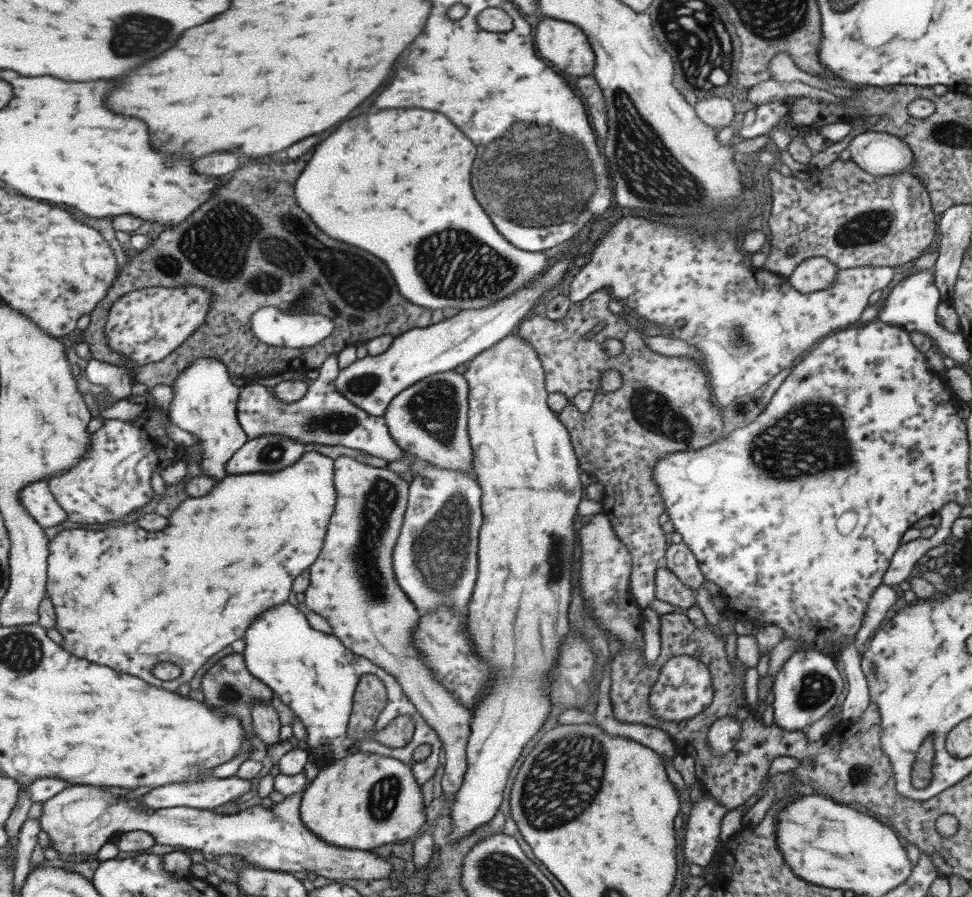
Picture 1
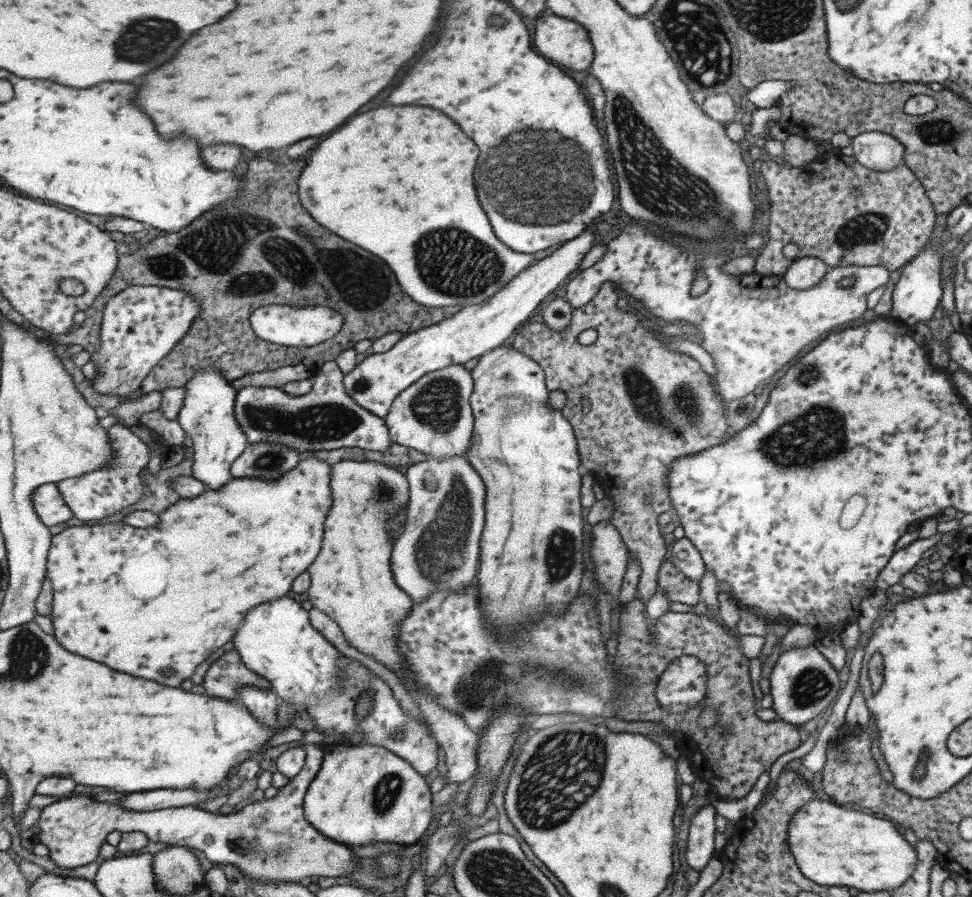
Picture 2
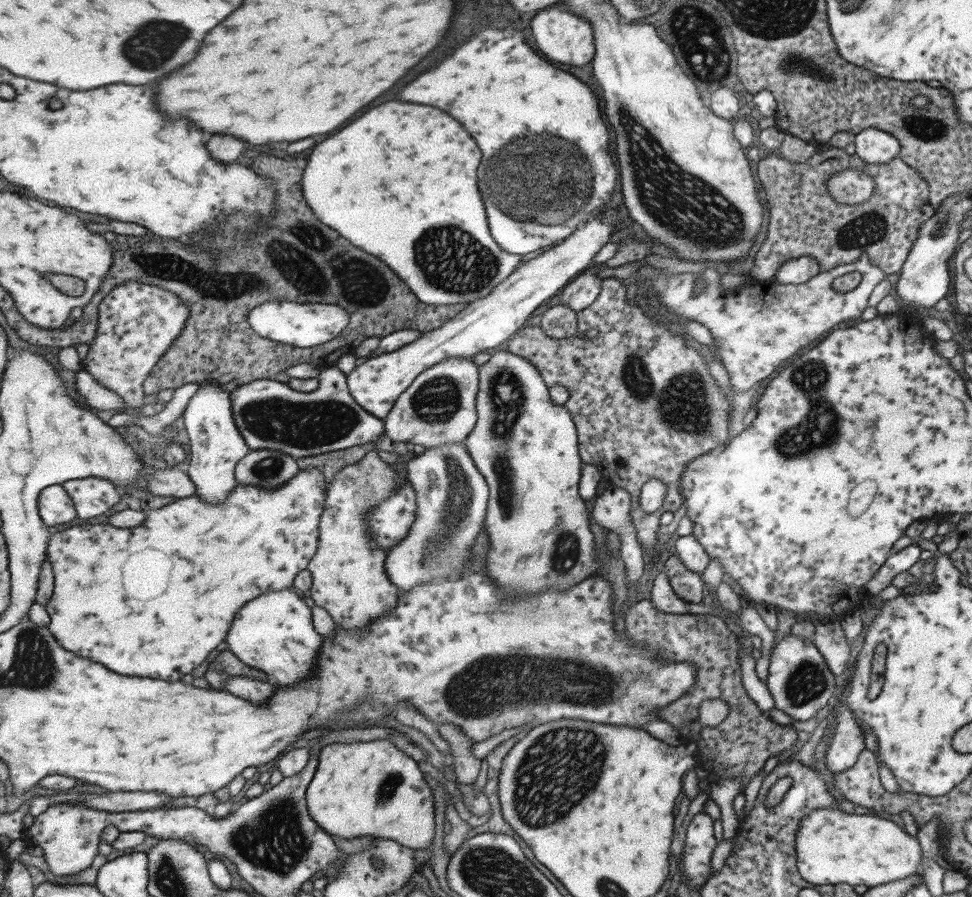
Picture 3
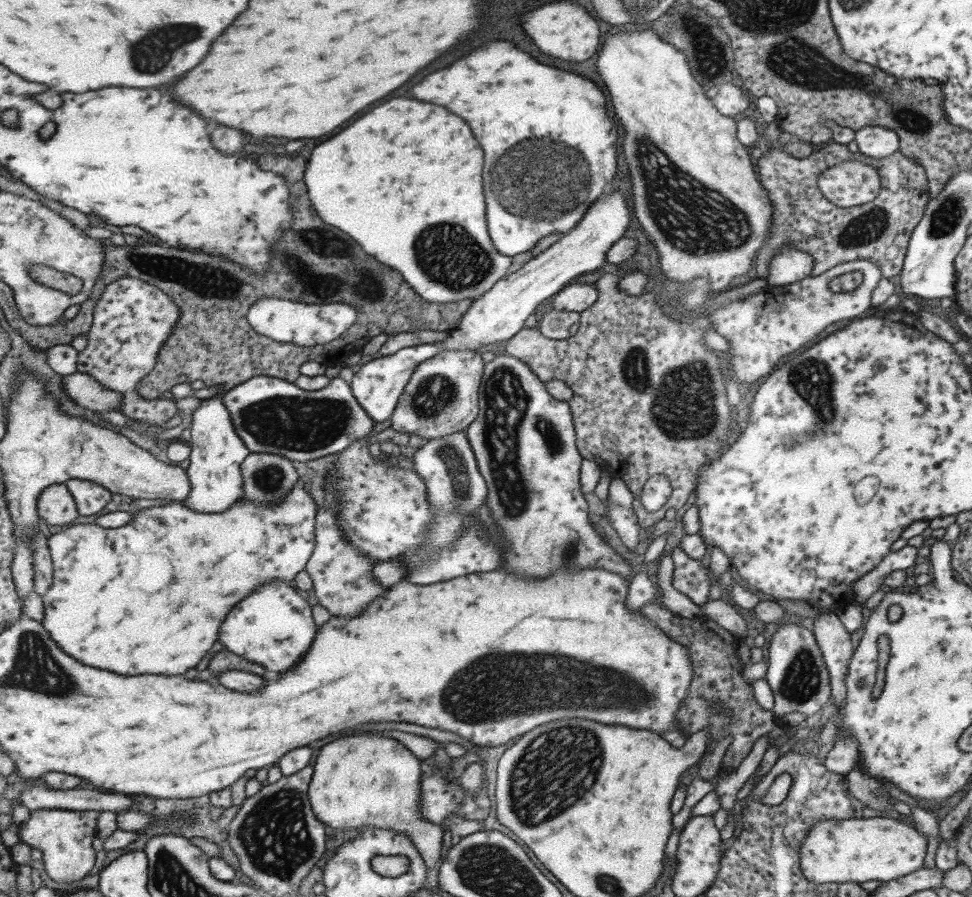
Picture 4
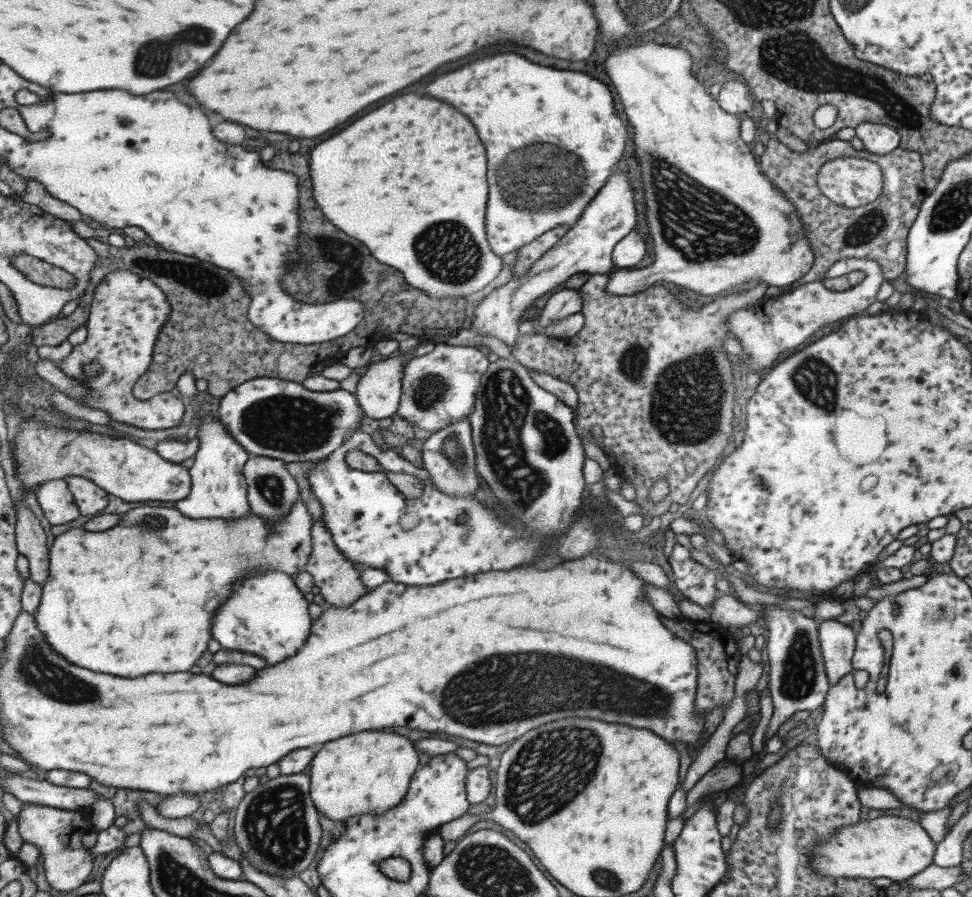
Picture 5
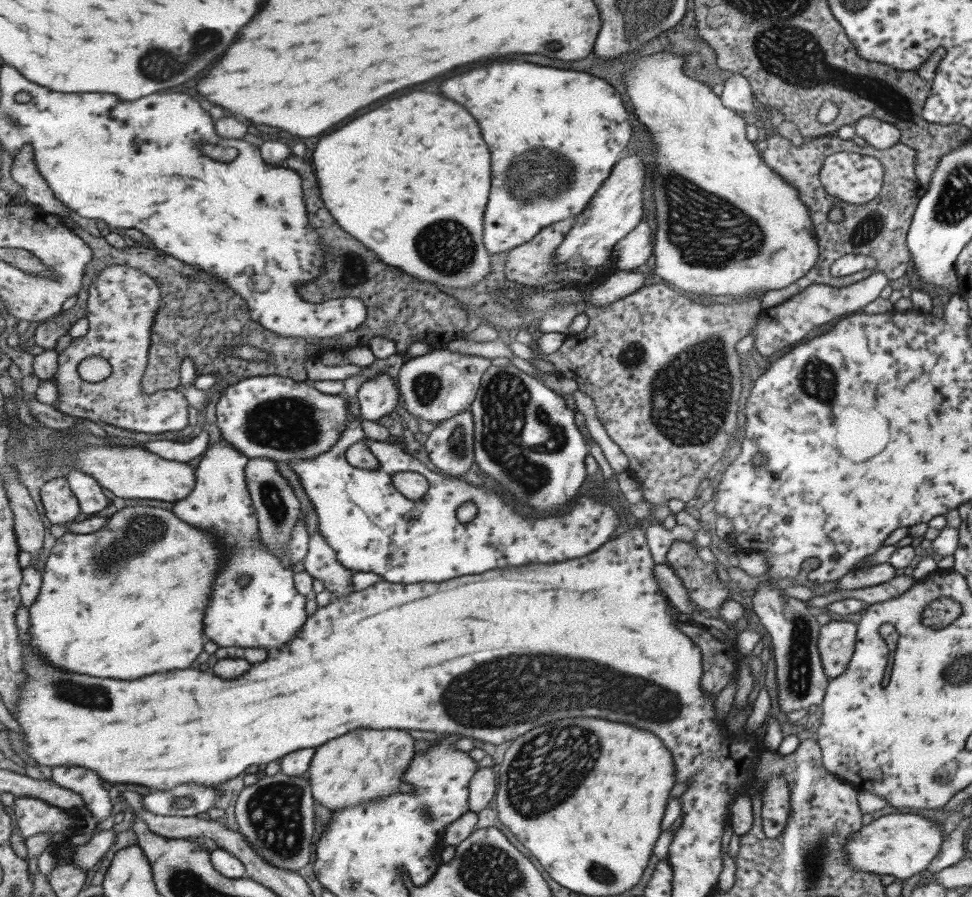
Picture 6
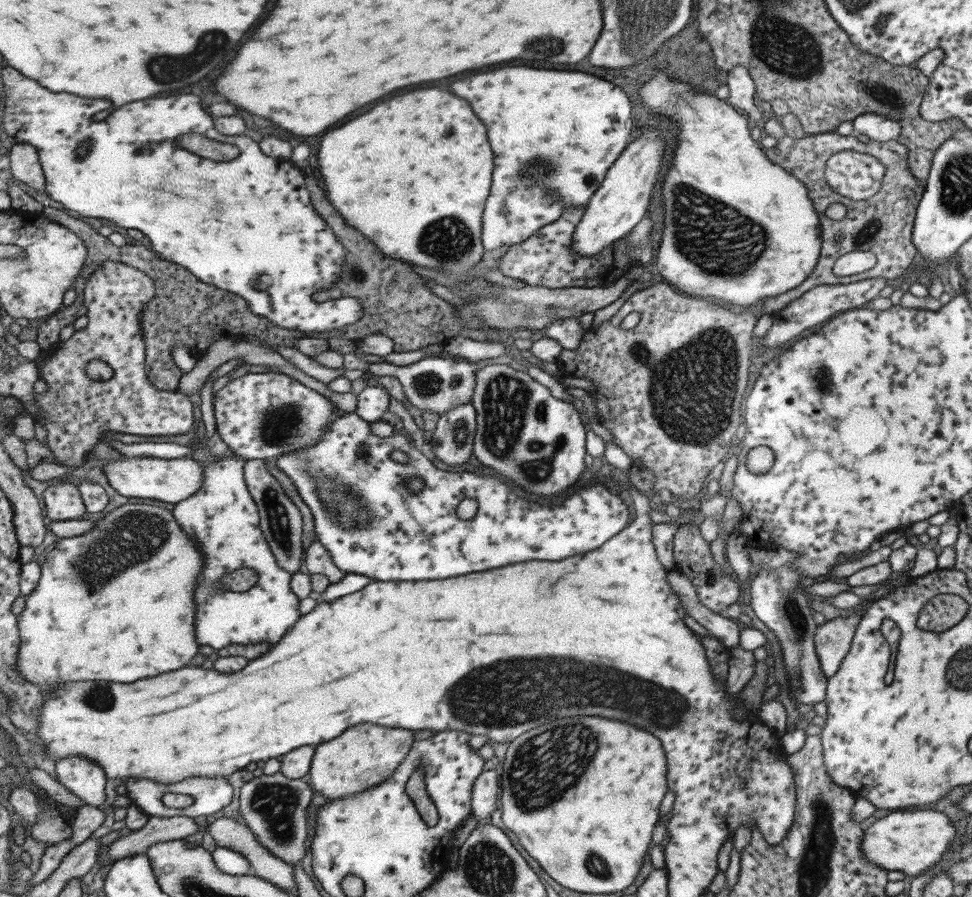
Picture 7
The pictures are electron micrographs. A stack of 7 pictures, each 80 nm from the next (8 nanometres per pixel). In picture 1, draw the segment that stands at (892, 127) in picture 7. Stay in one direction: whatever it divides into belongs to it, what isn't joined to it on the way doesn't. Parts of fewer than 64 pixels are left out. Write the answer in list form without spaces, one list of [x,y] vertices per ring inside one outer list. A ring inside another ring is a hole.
[[[864,131],[849,139],[850,160],[867,174],[887,176],[911,171],[914,154],[899,137],[881,131]]]

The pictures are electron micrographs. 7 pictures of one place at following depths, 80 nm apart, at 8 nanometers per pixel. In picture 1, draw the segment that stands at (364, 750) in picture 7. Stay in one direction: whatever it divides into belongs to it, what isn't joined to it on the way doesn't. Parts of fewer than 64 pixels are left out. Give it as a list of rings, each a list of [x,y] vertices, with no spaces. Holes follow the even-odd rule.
[[[361,751],[325,766],[303,792],[301,820],[325,842],[347,849],[371,851],[397,840],[415,840],[423,832],[425,807],[430,797],[428,788],[418,783],[411,767],[397,758]]]

